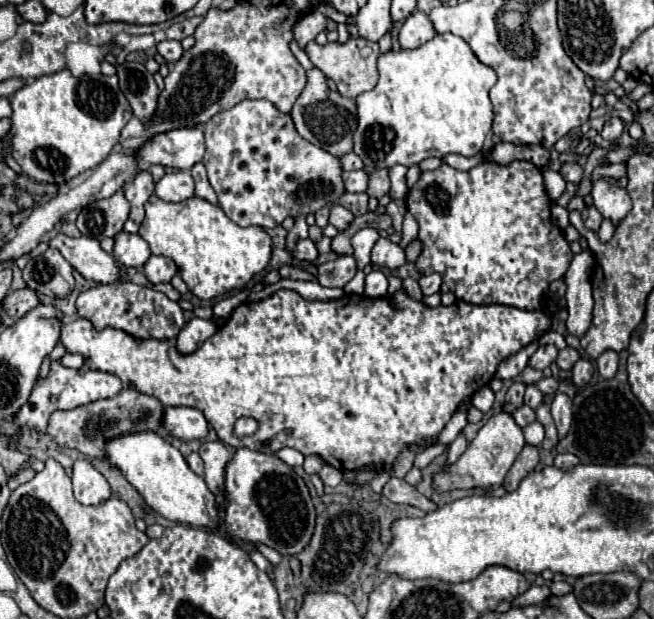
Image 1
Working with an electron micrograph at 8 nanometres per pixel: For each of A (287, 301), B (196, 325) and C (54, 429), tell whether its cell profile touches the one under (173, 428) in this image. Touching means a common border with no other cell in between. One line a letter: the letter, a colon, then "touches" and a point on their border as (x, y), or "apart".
A: touches (193, 408)
B: apart
C: touches (161, 419)

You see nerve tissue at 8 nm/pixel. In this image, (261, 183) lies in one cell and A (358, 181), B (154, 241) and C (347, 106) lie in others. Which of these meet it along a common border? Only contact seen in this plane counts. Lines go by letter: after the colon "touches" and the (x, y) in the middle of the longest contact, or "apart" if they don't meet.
A: touches (342, 181)
B: touches (236, 222)
C: touches (311, 142)

